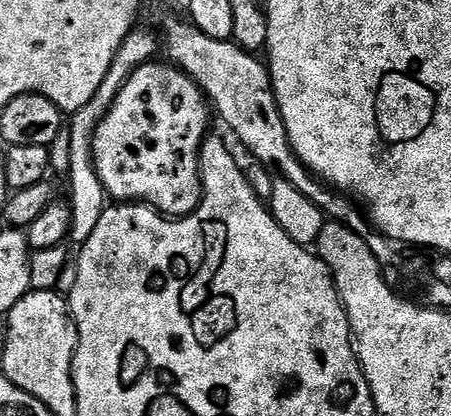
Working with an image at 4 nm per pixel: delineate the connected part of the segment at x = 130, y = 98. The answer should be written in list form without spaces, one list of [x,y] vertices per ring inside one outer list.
[[[150,62],[134,69],[122,86],[109,113],[97,128],[93,140],[97,176],[117,202],[144,202],[170,217],[190,216],[203,199],[203,145],[209,128],[211,104],[200,85],[186,72],[168,63]]]

